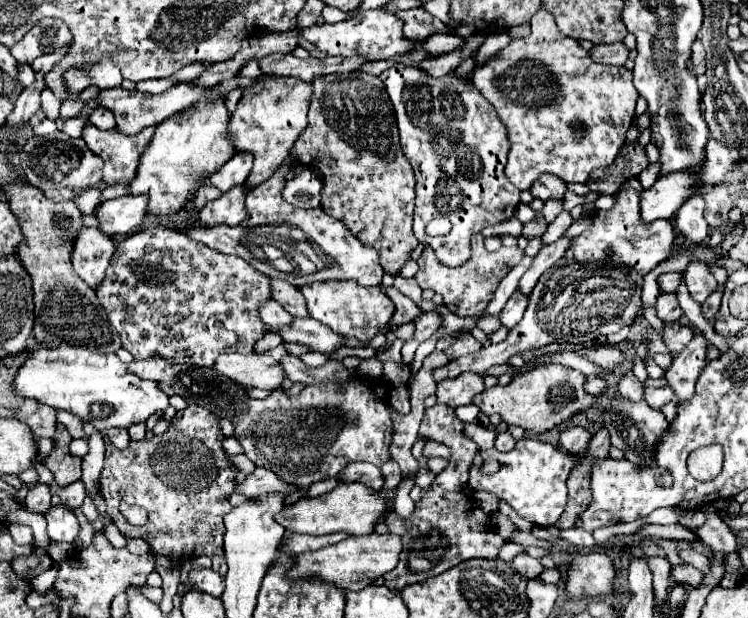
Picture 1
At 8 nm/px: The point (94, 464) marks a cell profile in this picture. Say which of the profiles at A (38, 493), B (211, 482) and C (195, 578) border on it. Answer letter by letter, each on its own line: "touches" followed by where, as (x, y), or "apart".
A: apart
B: touches (102, 465)
C: apart

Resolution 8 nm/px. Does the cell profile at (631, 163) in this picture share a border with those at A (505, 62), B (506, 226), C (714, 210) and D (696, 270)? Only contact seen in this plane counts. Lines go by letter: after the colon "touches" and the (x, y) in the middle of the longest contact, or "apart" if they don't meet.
A: touches (605, 166)
B: apart
C: apart
D: apart

